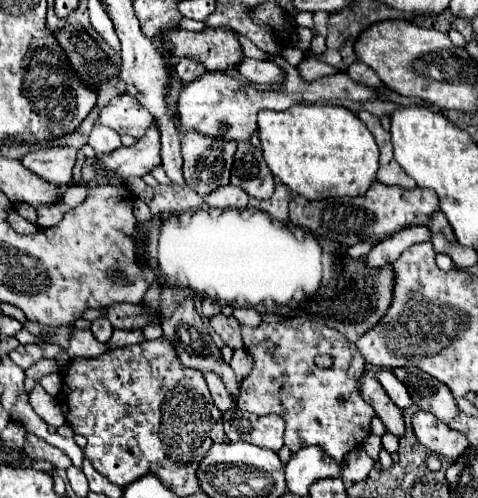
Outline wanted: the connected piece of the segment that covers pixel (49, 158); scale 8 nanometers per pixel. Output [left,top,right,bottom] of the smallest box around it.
[20,146,76,186]

